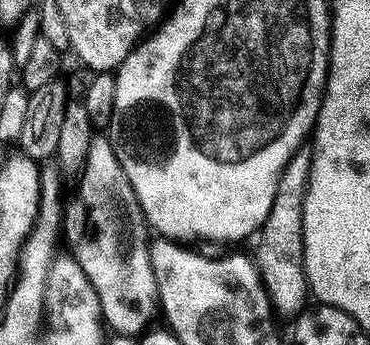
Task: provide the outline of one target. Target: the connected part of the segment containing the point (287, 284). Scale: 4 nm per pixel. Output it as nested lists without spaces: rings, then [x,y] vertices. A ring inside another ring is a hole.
[[[303,145],[296,149],[296,153],[288,161],[288,165],[280,173],[280,181],[276,185],[276,197],[272,197],[272,209],[268,209],[268,217],[262,222],[257,232],[258,255],[256,262],[263,285],[270,298],[270,306],[275,312],[294,317],[307,306],[308,288],[306,285],[306,266],[304,265],[304,201],[306,189],[310,185],[310,160],[312,151],[309,146]]]

